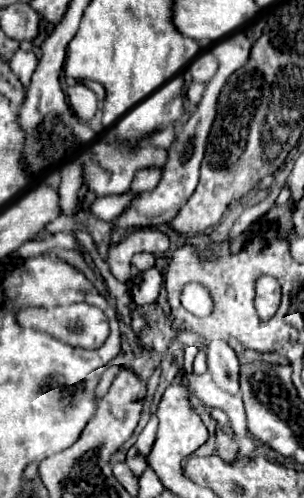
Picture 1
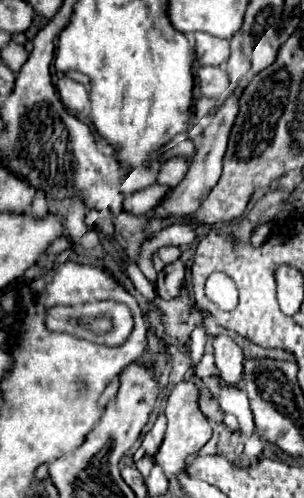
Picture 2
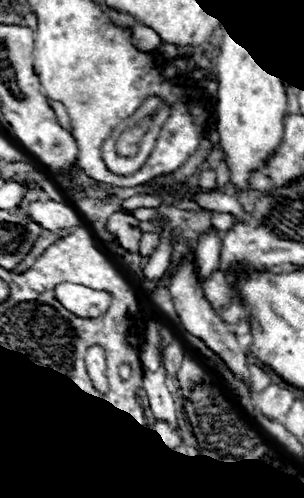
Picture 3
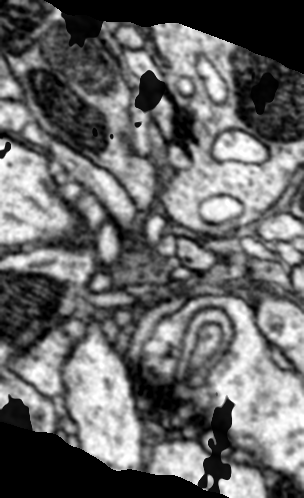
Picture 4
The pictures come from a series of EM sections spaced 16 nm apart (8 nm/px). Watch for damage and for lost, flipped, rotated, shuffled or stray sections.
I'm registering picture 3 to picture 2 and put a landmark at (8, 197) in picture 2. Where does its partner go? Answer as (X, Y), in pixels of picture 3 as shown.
(289, 160)

